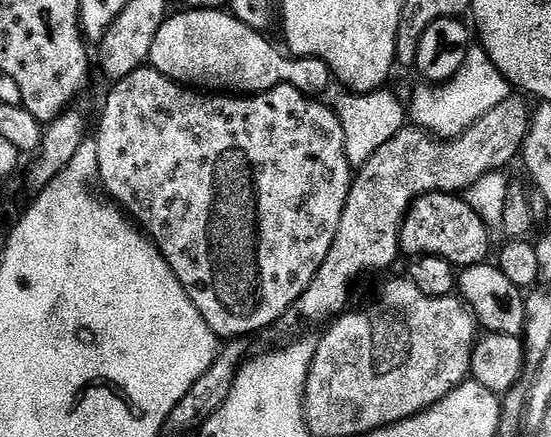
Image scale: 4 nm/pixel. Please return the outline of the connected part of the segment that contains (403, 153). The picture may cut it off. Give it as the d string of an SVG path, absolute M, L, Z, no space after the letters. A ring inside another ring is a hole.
M510 95L501 104L495 106L488 114L481 117L470 129L452 140L435 136L416 126L407 126L394 136L385 146L360 167L356 173L350 190L350 196L343 211L341 226L338 227L337 238L330 247L329 257L318 271L317 278L309 290L301 296L294 306L294 311L305 320L317 323L330 323L348 309L351 290L355 282L365 273L389 267L401 254L400 234L408 210L419 197L428 192L445 192L461 194L469 191L475 183L487 174L498 173L522 153L523 143L531 129L531 108L522 102L520 95Z

